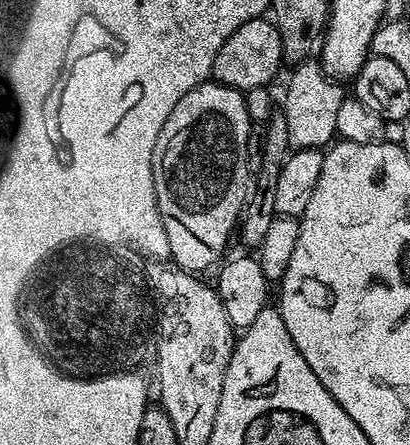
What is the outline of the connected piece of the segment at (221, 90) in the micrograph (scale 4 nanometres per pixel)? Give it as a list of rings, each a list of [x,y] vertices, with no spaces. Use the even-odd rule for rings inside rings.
[[[207,81],[180,97],[176,109],[172,109],[168,121],[164,121],[160,137],[156,137],[154,192],[158,212],[164,233],[168,233],[169,258],[183,269],[212,266],[225,253],[230,234],[234,235],[239,226],[252,187],[250,127],[252,120],[245,94],[235,87]]]

